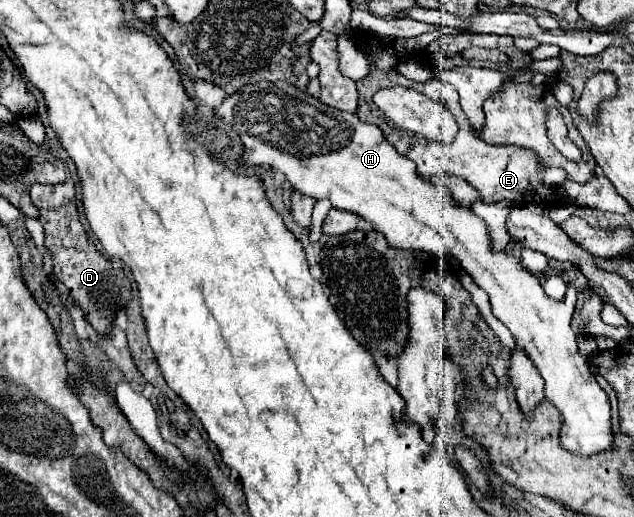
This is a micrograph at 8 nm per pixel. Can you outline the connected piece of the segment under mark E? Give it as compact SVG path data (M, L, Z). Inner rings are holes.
M371 67L371 75L357 81L357 91L359 91L359 109L357 109L357 117L365 123L373 123L379 129L383 129L383 135L387 137L387 141L395 143L399 153L409 157L411 161L415 161L417 165L417 173L421 173L421 177L431 177L431 175L457 175L463 177L465 181L469 181L471 187L475 187L481 195L481 201L485 203L495 203L495 201L511 201L513 205L543 205L543 207L553 207L555 203L559 203L559 197L555 197L555 187L545 185L541 179L541 171L543 165L537 159L537 155L531 149L523 149L517 145L489 145L485 141L481 141L477 137L477 133L471 129L465 113L459 107L459 95L457 91L441 81L439 77L427 81L427 83L415 83L409 81L407 77L399 75L395 69L391 69L389 73L381 73L375 67ZM389 85L403 85L403 87L411 87L443 105L449 107L449 111L457 117L459 121L459 133L453 139L453 143L445 145L439 141L427 141L419 135L413 133L405 133L399 127L391 127L391 121L383 121L383 115L379 113L377 105L373 103L373 95Z

